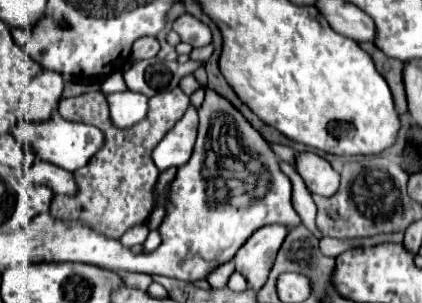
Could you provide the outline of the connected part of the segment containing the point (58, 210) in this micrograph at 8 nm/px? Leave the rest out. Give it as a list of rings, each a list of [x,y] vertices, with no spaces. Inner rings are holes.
[[[180,87],[164,91],[164,93],[156,93],[150,99],[148,117],[142,123],[138,123],[134,129],[130,129],[128,133],[120,133],[110,123],[108,103],[100,91],[62,99],[58,105],[58,113],[66,121],[98,127],[104,133],[104,145],[88,161],[86,167],[74,171],[74,177],[80,185],[80,193],[74,197],[54,195],[50,213],[58,219],[80,219],[110,239],[120,239],[130,227],[146,223],[146,219],[150,217],[154,209],[152,189],[160,175],[150,153],[164,139],[164,135],[182,119],[188,103],[190,99]]]

